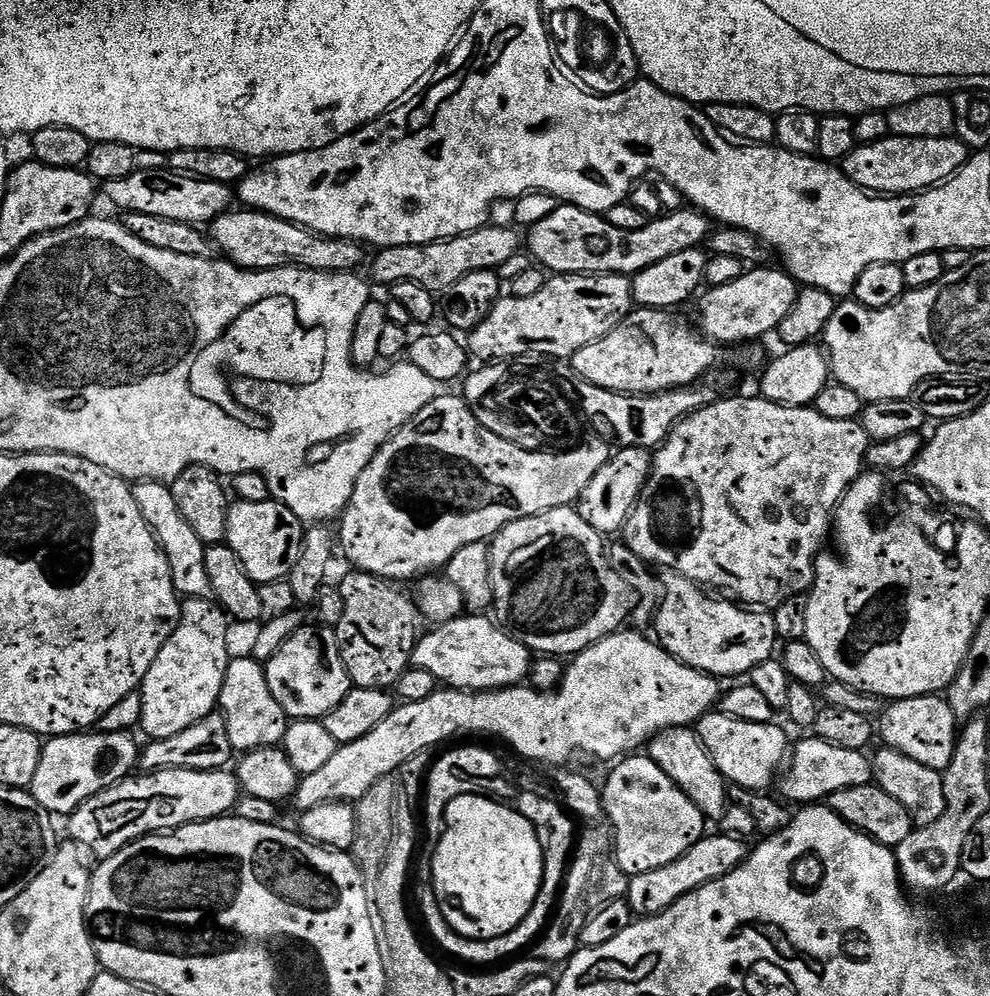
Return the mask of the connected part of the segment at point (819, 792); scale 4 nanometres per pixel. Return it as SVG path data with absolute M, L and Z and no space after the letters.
M809 738L793 747L790 759L783 769L784 777L779 777L779 795L785 801L793 800L796 806L819 804L828 797L838 794L838 790L850 790L854 786L866 786L873 783L874 764L867 755L858 750L842 750L842 746L830 746L830 742Z

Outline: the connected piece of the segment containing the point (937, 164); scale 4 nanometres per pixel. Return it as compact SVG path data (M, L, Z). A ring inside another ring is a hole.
M889 134L884 140L879 140L873 144L861 144L853 149L847 157L842 161L842 171L846 174L846 178L850 178L850 182L854 182L858 188L863 188L869 194L887 194L889 196L907 196L914 192L925 192L927 188L935 188L937 184L943 184L951 176L956 175L965 164L968 163L970 148L963 143L955 135L946 137L902 137Z

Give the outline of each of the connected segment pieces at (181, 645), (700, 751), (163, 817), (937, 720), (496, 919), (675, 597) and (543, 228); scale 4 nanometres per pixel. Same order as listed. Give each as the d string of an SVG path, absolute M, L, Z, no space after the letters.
M211 599L183 601L179 626L166 646L162 646L158 658L154 658L154 666L150 666L138 689L142 698L142 718L138 728L145 732L148 740L174 738L174 734L182 734L182 730L194 726L194 722L217 711L230 659L228 624L230 620L224 609Z
M691 727L667 728L665 732L657 732L646 748L647 755L664 771L672 781L702 810L702 814L712 822L719 821L724 809L730 803L730 788L724 776L714 766L704 743Z
M171 768L165 772L136 774L78 806L67 821L68 832L73 836L69 837L81 849L89 848L96 858L105 860L143 836L227 816L235 809L241 795L239 780L228 770L203 772Z
M940 694L893 700L878 716L878 736L884 739L883 747L898 750L906 758L914 758L914 762L922 762L922 766L930 766L930 770L941 774L950 766L950 758L954 758L957 735L954 710L950 710L947 699Z
M465 794L455 796L449 802L447 808L443 809L442 812L442 816L444 816L444 833L441 834L440 841L436 844L436 853L432 856L433 889L431 888L431 891L434 893L438 903L440 903L440 909L446 918L446 922L458 935L467 936L469 940L489 940L514 930L514 926L518 926L518 922L522 922L522 918L526 918L526 914L534 906L534 902L538 898L538 890L544 881L544 847L534 830L534 826L515 807L507 808L509 806L507 803L501 802L499 799L496 799L497 801L487 800L488 798L484 794Z
M676 574L671 578L673 580L669 582L668 589L665 592L663 589L662 599L659 601L654 617L654 629L656 628L655 635L658 637L660 647L667 650L675 660L681 660L686 666L697 668L699 672L706 672L717 678L725 678L724 676L740 678L743 677L740 676L743 672L744 675L750 674L754 666L773 659L775 652L772 651L775 650L776 644L778 648L778 637L771 611L753 610L728 598L711 600L710 597L700 593L703 591L699 587L692 586L688 592L690 584L685 577Z
M561 203L550 218L542 218L542 222L527 229L526 248L533 261L552 274L615 272L631 278L646 270L646 266L670 258L670 254L701 247L713 228L713 221L691 206L681 206L676 212L649 219L642 230L617 230L603 215Z

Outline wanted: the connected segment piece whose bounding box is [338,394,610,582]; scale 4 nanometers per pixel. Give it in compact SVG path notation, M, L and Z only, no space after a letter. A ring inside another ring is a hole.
M437 395L436 399L431 400L422 410L418 410L418 414L414 414L414 418L410 418L410 422L403 424L376 451L370 466L366 466L366 470L362 470L362 478L358 478L358 482L354 486L354 494L350 498L348 507L344 510L342 519L339 521L339 524L341 523L340 532L338 528L339 547L342 552L344 548L353 569L369 572L371 576L379 576L381 580L389 582L412 579L415 581L417 578L431 573L428 572L431 568L443 569L450 562L450 558L454 558L454 554L458 550L462 550L462 546L470 546L474 542L491 541L492 537L498 535L510 522L518 522L522 518L537 516L543 512L549 512L552 508L567 508L575 505L579 501L582 490L586 490L590 478L594 478L594 474L598 474L598 470L602 470L602 466L606 466L610 455L610 445L607 440L591 439L585 439L575 448L570 448L566 452L527 452L502 438L498 438L498 434L486 430L486 426L482 426L482 422L478 422L478 418L470 410L470 406L463 395Z

